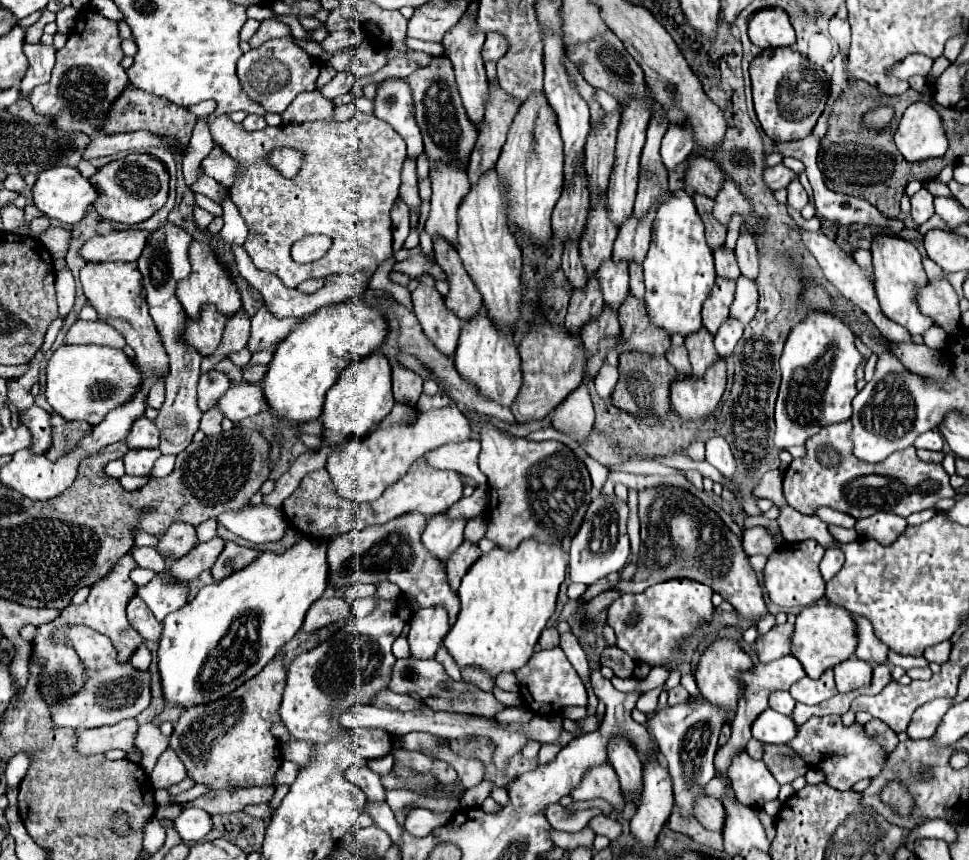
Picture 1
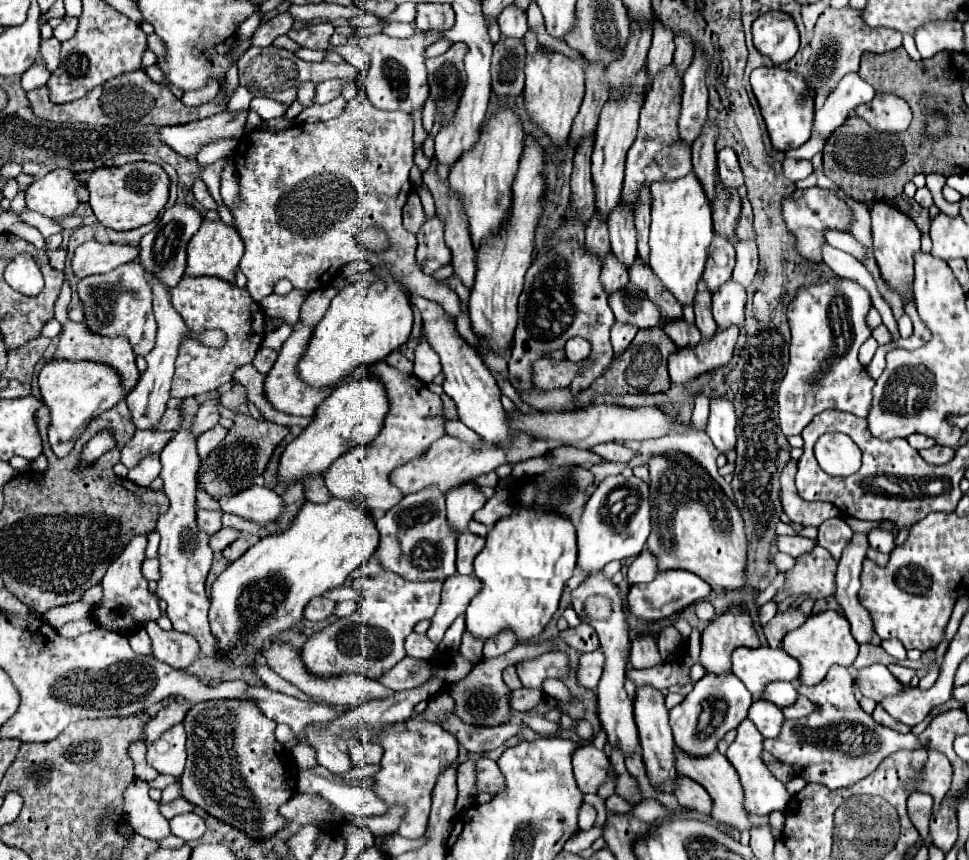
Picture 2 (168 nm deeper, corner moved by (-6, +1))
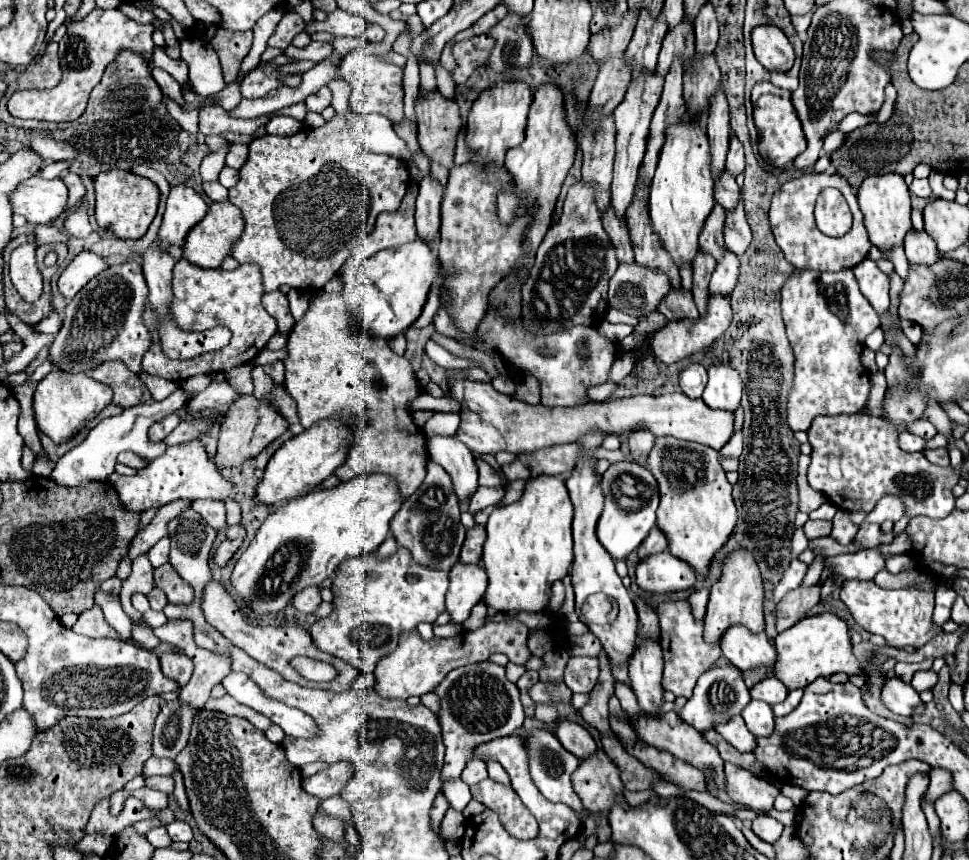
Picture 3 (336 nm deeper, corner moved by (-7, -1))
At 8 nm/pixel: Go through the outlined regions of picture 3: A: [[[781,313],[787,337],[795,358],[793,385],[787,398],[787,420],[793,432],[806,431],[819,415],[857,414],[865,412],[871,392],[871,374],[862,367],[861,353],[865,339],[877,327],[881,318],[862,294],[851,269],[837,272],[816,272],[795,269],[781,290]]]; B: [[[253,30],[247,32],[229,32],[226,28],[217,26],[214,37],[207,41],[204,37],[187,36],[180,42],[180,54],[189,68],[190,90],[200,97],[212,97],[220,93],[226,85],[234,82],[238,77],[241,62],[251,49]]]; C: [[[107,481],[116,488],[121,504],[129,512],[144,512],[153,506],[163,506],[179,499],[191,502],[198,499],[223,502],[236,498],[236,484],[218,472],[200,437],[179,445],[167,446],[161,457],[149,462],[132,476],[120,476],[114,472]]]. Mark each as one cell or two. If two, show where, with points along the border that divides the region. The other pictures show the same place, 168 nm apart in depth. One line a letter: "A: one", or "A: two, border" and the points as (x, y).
A: one
B: two, border (208, 41), (219, 60), (222, 78), (226, 84)
C: one

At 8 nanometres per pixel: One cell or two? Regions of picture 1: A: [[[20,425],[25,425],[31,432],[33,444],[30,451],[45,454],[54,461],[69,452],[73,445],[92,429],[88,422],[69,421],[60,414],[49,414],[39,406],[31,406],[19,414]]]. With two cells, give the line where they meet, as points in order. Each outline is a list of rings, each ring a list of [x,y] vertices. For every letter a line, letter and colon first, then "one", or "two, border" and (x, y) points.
A: two, border (51, 414), (51, 442), (45, 453)

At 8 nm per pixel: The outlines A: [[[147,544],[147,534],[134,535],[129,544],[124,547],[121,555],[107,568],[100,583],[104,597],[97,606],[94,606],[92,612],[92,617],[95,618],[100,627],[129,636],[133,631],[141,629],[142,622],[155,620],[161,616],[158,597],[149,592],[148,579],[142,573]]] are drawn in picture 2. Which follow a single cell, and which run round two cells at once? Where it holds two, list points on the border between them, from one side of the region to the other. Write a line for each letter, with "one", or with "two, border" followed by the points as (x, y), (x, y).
A: one

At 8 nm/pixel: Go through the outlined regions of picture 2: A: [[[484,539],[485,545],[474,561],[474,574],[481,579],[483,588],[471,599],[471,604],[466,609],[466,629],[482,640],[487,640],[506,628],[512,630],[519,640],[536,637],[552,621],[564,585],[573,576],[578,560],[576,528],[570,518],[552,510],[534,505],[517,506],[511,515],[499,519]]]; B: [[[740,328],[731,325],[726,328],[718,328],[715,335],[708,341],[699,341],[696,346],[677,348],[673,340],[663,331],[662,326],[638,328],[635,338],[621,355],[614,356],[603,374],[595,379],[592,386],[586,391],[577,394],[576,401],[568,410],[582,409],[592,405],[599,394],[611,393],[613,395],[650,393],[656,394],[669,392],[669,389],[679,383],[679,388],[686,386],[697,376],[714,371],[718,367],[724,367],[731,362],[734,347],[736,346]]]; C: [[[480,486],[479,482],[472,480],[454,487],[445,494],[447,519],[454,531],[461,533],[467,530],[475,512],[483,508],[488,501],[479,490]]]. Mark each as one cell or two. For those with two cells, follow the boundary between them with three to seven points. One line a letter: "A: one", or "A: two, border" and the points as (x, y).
A: one
B: two, border (678, 348), (667, 358), (667, 374), (673, 385)
C: one

